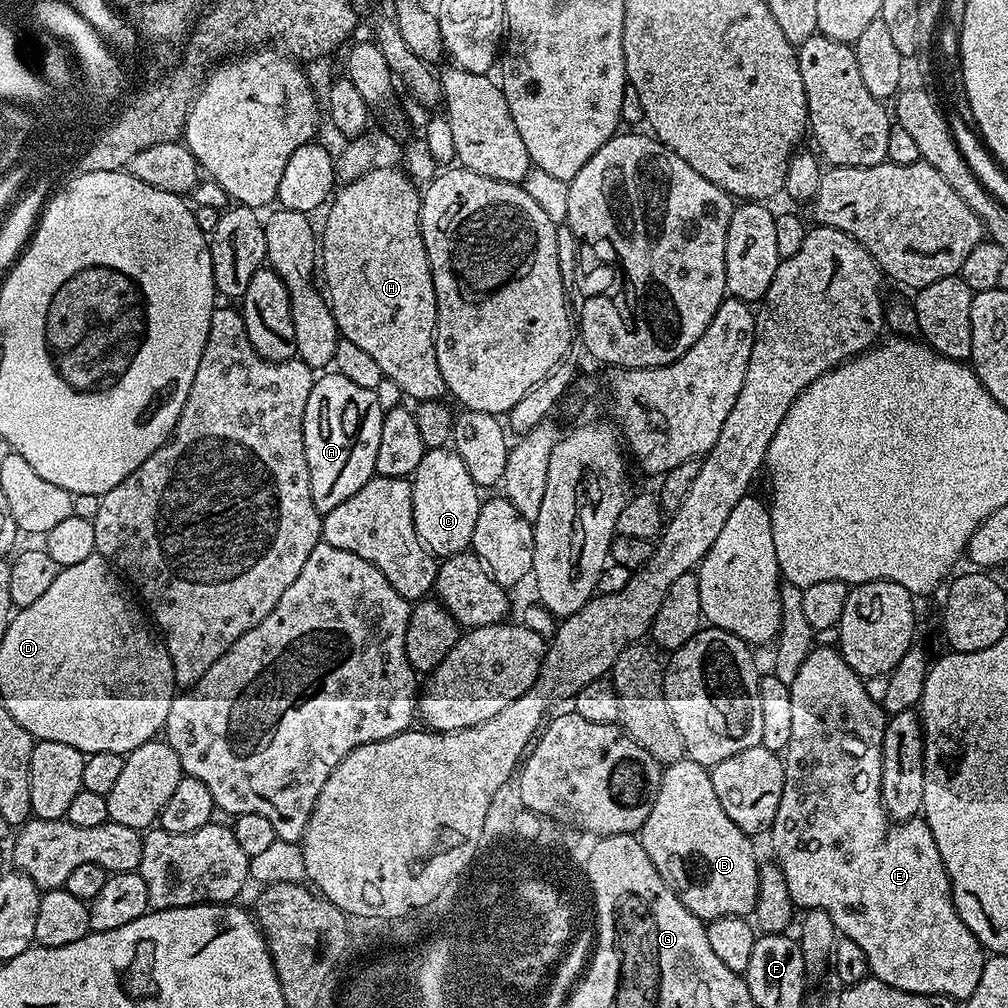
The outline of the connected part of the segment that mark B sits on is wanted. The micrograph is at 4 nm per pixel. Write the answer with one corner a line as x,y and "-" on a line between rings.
687,758
667,765
661,771
656,800
638,839
658,874
698,919
707,922
754,913
760,870
755,843
722,810
709,769

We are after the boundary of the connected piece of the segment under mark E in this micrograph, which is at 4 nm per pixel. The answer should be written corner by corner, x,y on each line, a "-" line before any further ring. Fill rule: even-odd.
813,647
809,656
798,669
790,690
790,706
792,708
792,729
790,742
782,753
784,762
784,785
782,786
782,802
778,802
778,814
774,814
774,822
770,829
772,836
772,852
774,863
785,876
786,887
790,898
797,909
809,910
817,908
830,916
830,921
836,927
840,936
850,938
862,946
862,954
866,954
871,975
875,979
886,982
898,990
917,992
927,996
949,996
957,1002
967,1002
970,994
978,987
978,978
982,978
982,970
986,952
978,942
975,934
962,922
958,910
952,901
952,887
948,871
944,869
942,854
938,854
938,845
934,842
934,834
930,834
930,826
923,818
893,822
888,819
882,806
882,738
886,713
881,707
881,701
868,693
865,681
842,658
835,647

